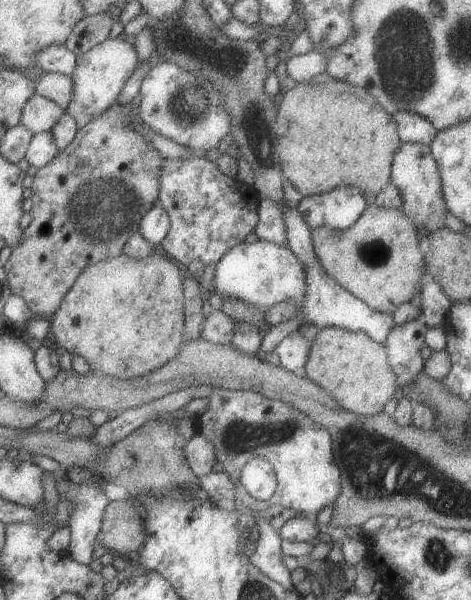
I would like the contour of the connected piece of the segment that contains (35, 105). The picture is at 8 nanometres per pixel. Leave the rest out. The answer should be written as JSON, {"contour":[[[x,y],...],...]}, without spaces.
{"contour":[[[34,94],[25,105],[21,121],[32,133],[48,133],[65,112],[57,101]]]}

